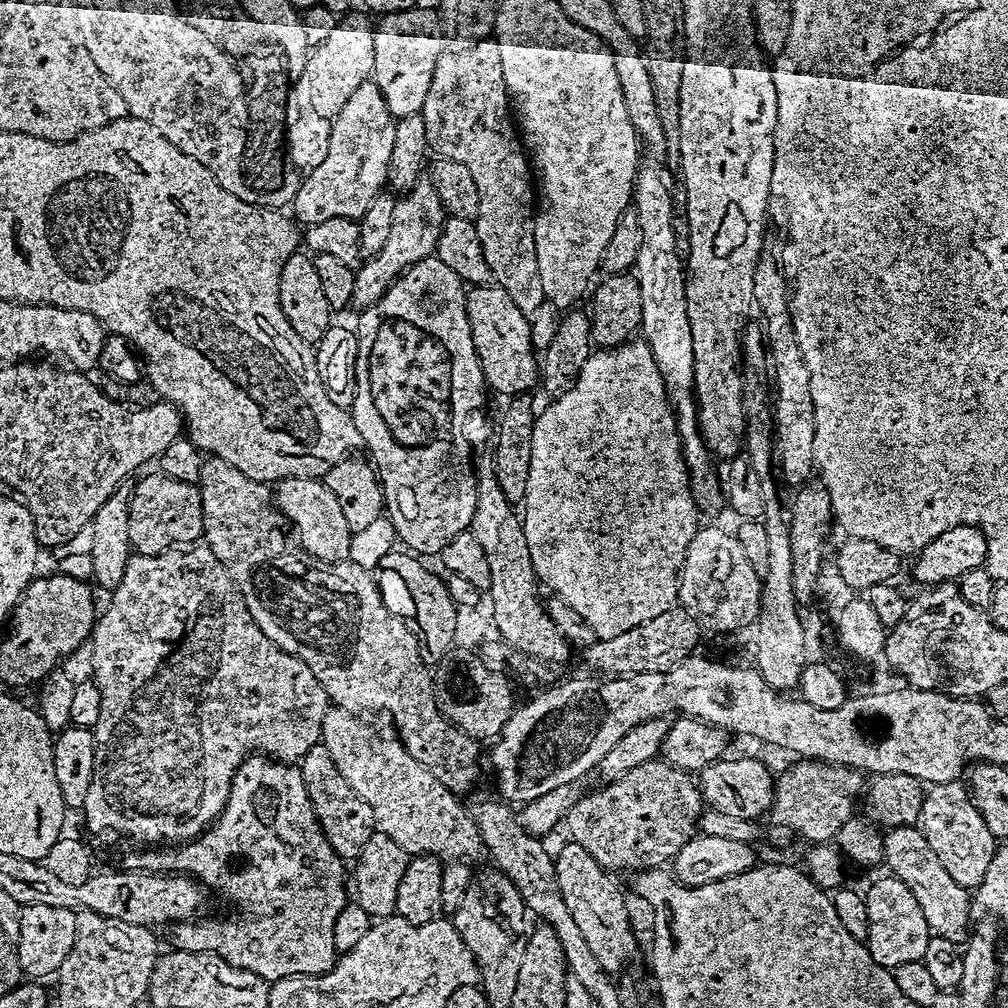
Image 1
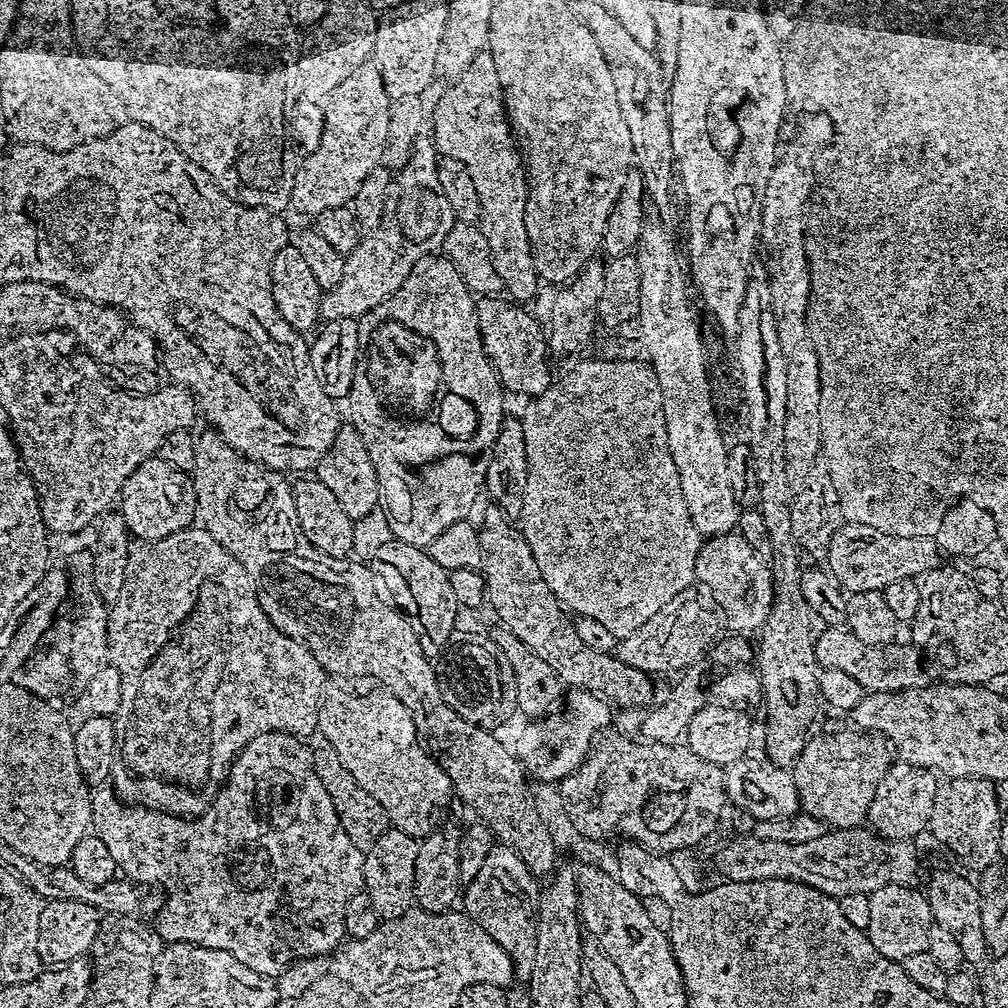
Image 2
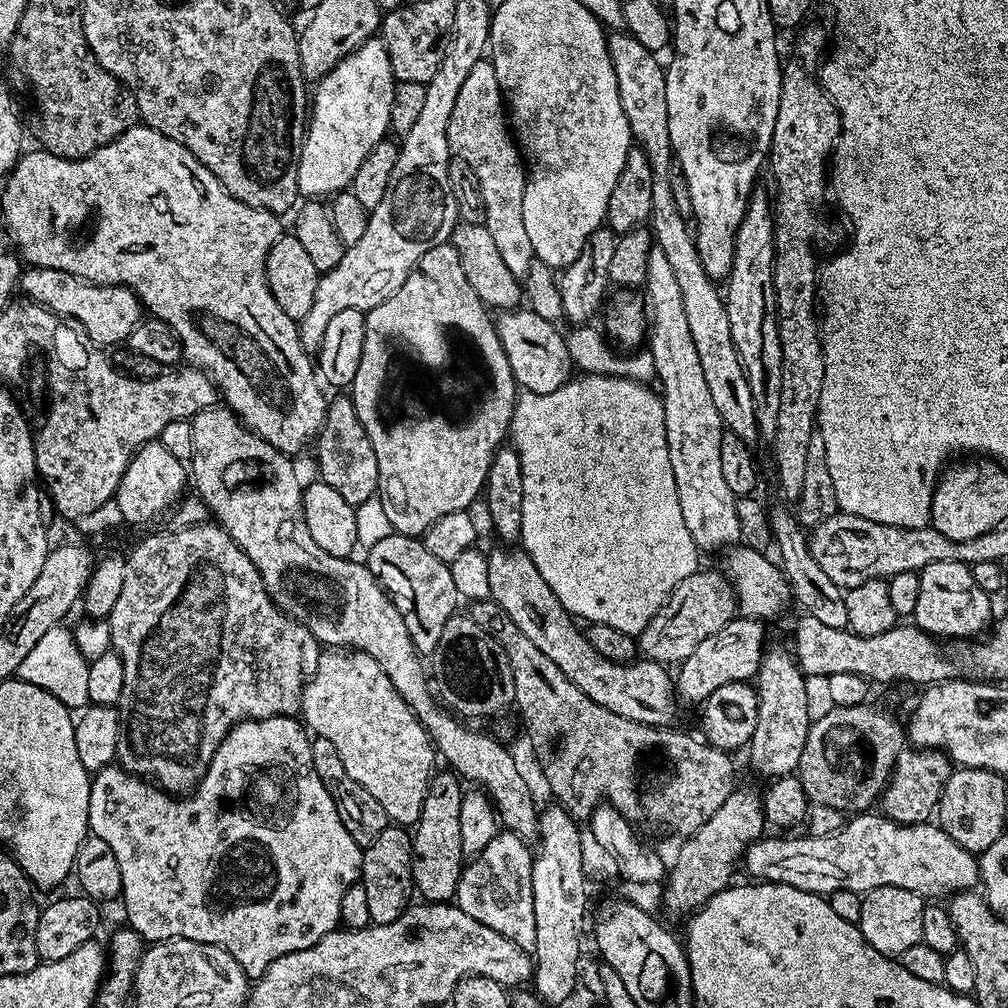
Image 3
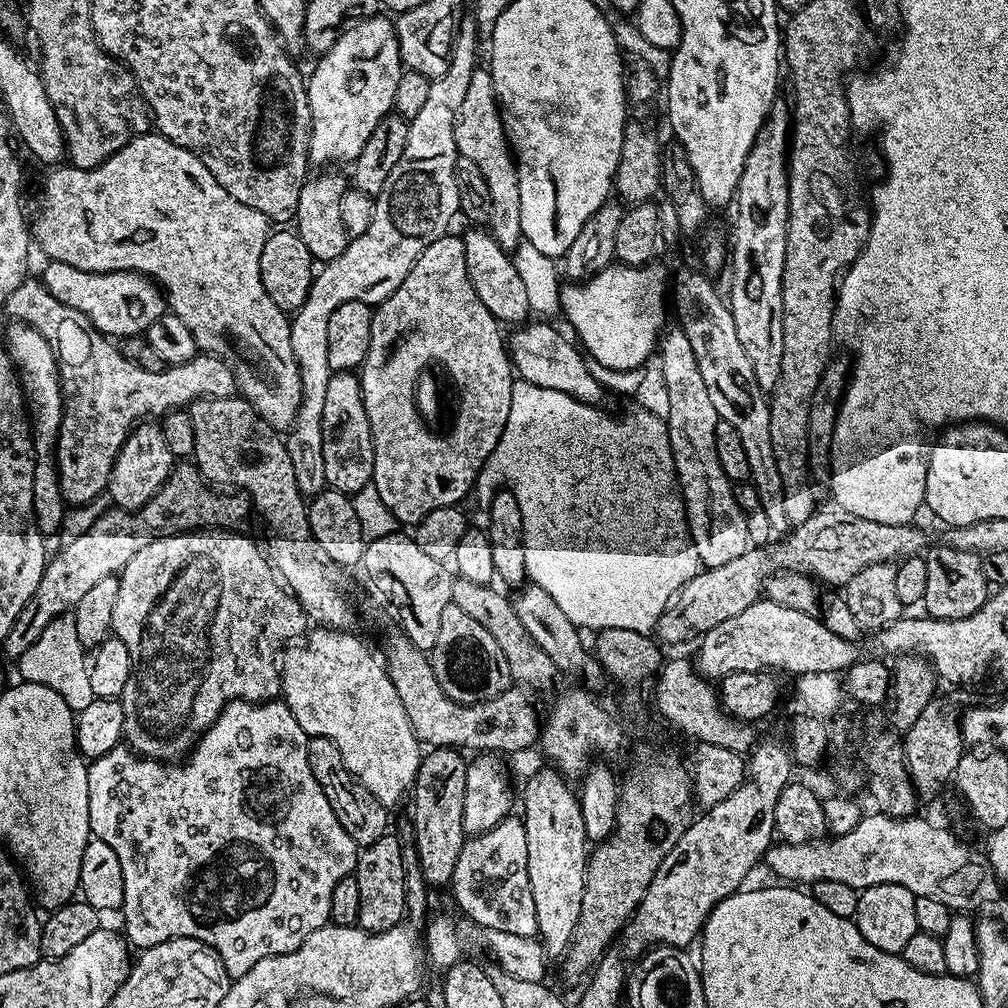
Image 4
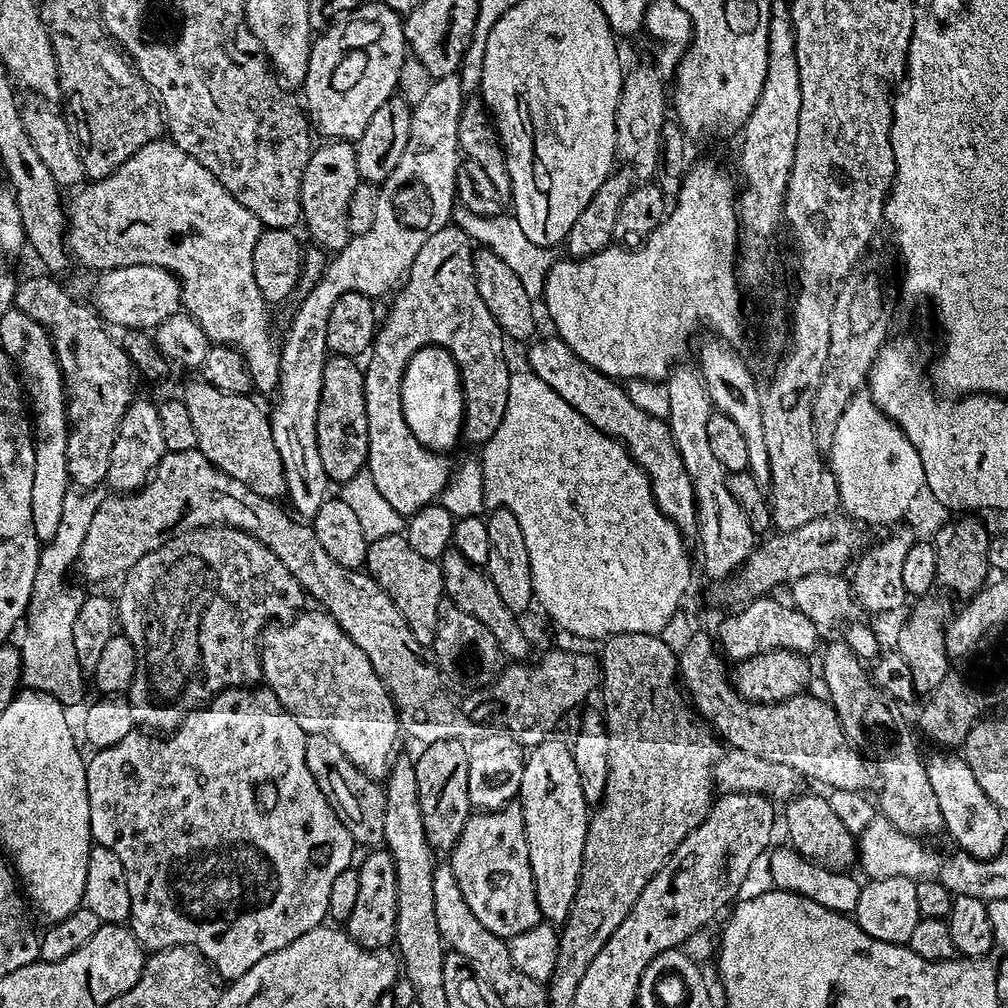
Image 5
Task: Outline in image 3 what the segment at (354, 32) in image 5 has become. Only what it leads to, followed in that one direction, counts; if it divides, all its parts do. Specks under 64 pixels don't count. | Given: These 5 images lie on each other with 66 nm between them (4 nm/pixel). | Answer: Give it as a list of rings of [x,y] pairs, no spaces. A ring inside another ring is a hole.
[[[380,38],[370,39],[355,48],[318,81],[298,166],[298,193],[301,197],[328,198],[352,184],[367,155],[389,135],[397,83],[392,75],[388,47]]]

